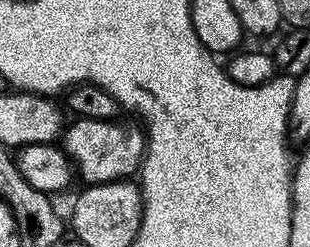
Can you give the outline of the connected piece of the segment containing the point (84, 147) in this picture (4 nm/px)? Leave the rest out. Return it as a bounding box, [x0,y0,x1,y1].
[60,119,146,185]

